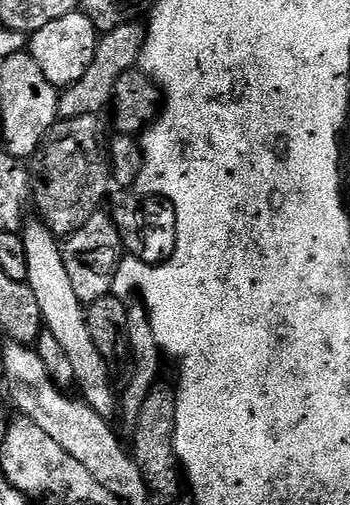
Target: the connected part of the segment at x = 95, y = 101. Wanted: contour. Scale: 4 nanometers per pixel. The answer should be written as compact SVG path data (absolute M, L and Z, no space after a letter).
M140 22L121 23L115 29L104 32L100 36L95 49L95 61L79 81L60 92L57 100L57 114L61 119L83 117L84 115L101 115L110 106L113 93L117 90L119 77L123 73L134 70L141 58L141 50L145 44L145 27Z

